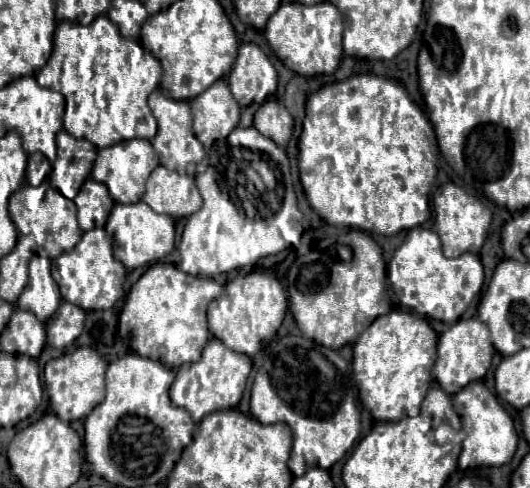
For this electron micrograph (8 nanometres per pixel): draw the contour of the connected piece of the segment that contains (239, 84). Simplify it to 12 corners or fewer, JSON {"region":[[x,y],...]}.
{"region":[[255,43],[239,47],[229,87],[243,109],[277,91],[277,71]]}

